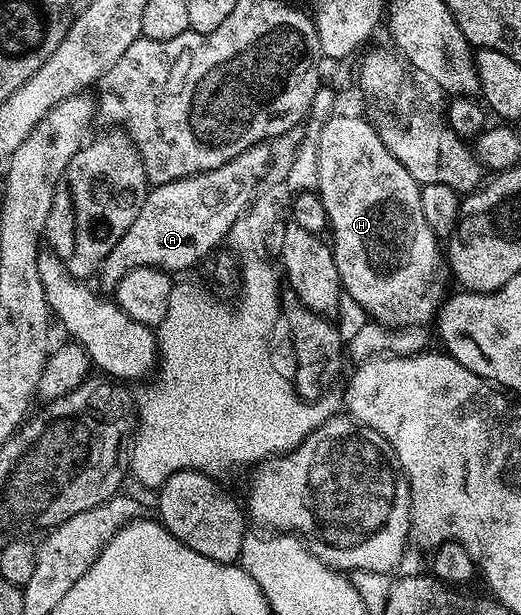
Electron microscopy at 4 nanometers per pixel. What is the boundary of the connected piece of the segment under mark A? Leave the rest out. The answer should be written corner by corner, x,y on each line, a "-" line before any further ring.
259,142
256,146
246,148
246,152
234,156
234,160
222,164
220,168
153,187
143,202
137,219
103,261
98,271
101,286
108,290
106,292
113,291
121,282
122,276
136,267
158,267
171,274
178,274
178,271
188,270
195,262
202,261
223,238
225,241
231,235
232,225
252,205
253,199
257,197
260,190
258,189
260,177
263,179
267,175
268,167
271,165
271,145
268,142

